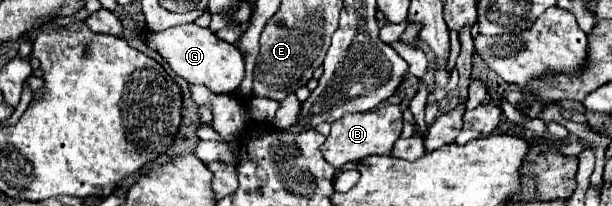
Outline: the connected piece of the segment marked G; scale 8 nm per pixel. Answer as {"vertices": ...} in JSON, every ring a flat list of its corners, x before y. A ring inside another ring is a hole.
{"vertices":[[182,24,158,34,146,32,146,40,154,50,162,54,170,68,190,84,202,84,216,94,232,94,244,80,242,52,234,44,220,40,210,28,200,28,198,24]]}

